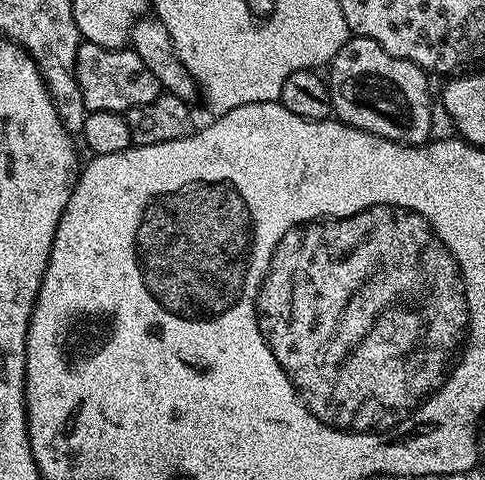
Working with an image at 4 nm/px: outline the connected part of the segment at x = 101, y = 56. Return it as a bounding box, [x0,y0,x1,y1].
[75,40,163,114]

